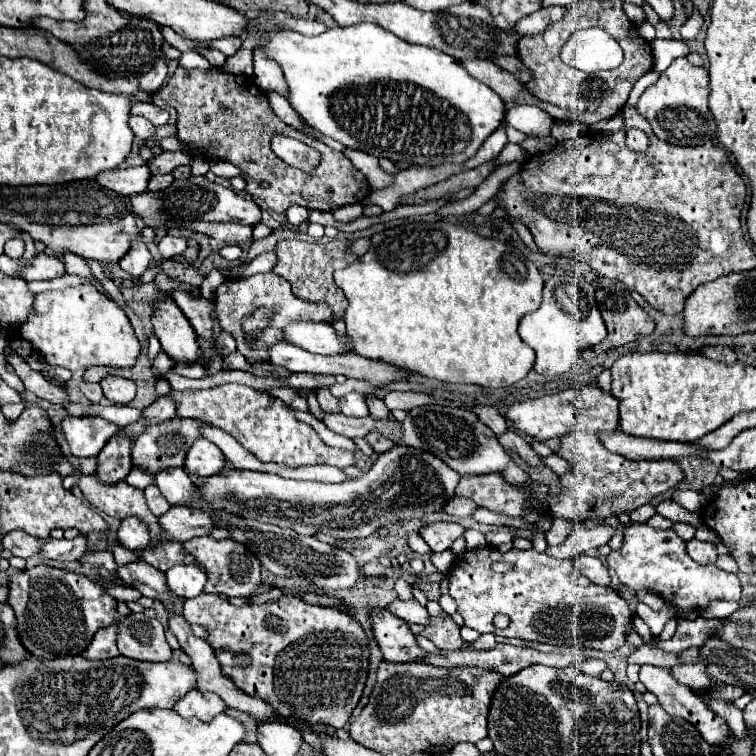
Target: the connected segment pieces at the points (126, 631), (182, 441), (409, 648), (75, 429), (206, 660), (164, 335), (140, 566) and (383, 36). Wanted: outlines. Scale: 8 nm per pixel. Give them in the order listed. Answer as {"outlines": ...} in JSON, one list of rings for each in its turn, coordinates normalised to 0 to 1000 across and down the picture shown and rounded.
{"outlines":[[[[173,811],[155,821],[155,856],[157,864],[184,874],[224,874],[229,869],[226,856],[218,848],[218,832],[208,819],[197,819],[189,811]]],[[[229,552],[218,560],[210,562],[197,562],[176,586],[173,591],[173,607],[176,615],[181,615],[184,620],[194,623],[197,628],[208,628],[224,618],[242,618],[245,610],[245,599],[250,597],[250,586],[255,586],[261,578],[266,578],[263,573],[263,557],[261,554],[239,554],[239,552]]],[[[493,803],[488,808],[493,843],[507,864],[509,874],[546,874],[546,869],[557,869],[557,858],[549,851],[549,840],[541,835],[541,827],[522,816],[512,806]]],[[[89,552],[83,570],[99,604],[128,604],[157,565],[134,552]]],[[[224,806],[224,832],[226,832],[229,840],[234,843],[239,858],[253,869],[253,880],[261,885],[261,911],[263,911],[263,914],[282,914],[282,917],[287,917],[287,919],[298,927],[300,935],[311,935],[311,938],[316,938],[316,940],[324,940],[324,943],[335,946],[340,954],[353,954],[356,948],[364,946],[364,940],[356,938],[356,933],[353,933],[351,927],[345,927],[345,925],[340,925],[340,922],[329,922],[327,917],[319,917],[319,914],[308,906],[308,901],[303,901],[303,898],[292,890],[292,880],[290,880],[290,874],[287,874],[287,866],[282,864],[282,856],[279,856],[271,845],[258,843],[255,835],[253,835],[253,827],[247,824],[247,819],[245,819],[242,813],[229,811],[226,806]]],[[[218,398],[218,403],[208,406],[208,414],[202,414],[202,435],[213,451],[213,462],[231,480],[266,480],[261,440],[231,398]]],[[[189,739],[168,745],[168,747],[157,747],[155,763],[163,771],[184,779],[187,787],[200,790],[200,792],[213,795],[213,798],[229,800],[229,792],[224,787],[224,776],[218,771],[218,761],[213,755],[202,753],[200,747],[194,747]]],[[[340,12],[337,20],[329,25],[329,36],[327,41],[321,44],[321,49],[348,49],[351,57],[340,60],[337,65],[343,65],[345,70],[351,70],[356,78],[361,78],[372,91],[374,91],[374,102],[382,112],[382,136],[385,142],[414,168],[419,171],[422,176],[454,189],[459,197],[472,197],[472,200],[483,200],[488,205],[496,205],[496,208],[512,208],[517,213],[538,213],[538,216],[549,216],[549,218],[586,218],[586,216],[604,216],[604,218],[612,218],[615,213],[620,213],[631,200],[634,194],[639,192],[639,187],[665,163],[668,157],[668,136],[665,131],[652,120],[647,118],[642,110],[626,104],[607,81],[602,81],[599,75],[589,73],[589,70],[578,70],[578,65],[562,65],[562,62],[552,62],[552,60],[541,60],[538,54],[530,54],[525,46],[504,38],[501,33],[493,33],[493,30],[472,30],[467,36],[440,36],[440,38],[433,38],[430,44],[419,46],[419,49],[406,49],[406,46],[398,46],[393,41],[385,41],[380,36],[372,36],[372,38],[361,38],[364,36],[364,17],[356,15],[356,12]]]]}

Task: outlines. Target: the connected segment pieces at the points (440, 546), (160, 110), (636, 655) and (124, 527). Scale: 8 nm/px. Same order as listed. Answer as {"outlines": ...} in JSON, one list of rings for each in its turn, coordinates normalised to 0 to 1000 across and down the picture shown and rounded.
{"outlines":[[[[573,692],[557,700],[557,710],[575,731],[597,726],[599,716],[607,713],[612,705],[615,705],[615,697],[607,692]]],[[[197,134],[194,136],[176,136],[173,139],[173,149],[194,155],[205,168],[213,168],[213,165],[224,163],[224,147],[218,142],[197,136]]],[[[853,848],[837,858],[837,864],[829,869],[829,874],[843,877],[843,880],[858,877],[858,880],[880,882],[880,885],[890,885],[890,882],[901,880],[896,864],[882,864],[882,861],[872,858],[869,851],[853,851]]],[[[165,684],[155,700],[157,718],[171,726],[187,726],[197,716],[197,697],[184,684]]]]}

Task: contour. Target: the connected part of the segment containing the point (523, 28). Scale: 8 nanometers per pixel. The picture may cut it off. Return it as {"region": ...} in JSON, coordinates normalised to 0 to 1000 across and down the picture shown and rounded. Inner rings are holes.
{"region":[[[718,9],[697,22],[692,22],[689,28],[681,30],[681,44],[689,46],[708,46],[724,38],[724,33],[729,33],[731,28],[739,28],[745,22],[745,9]]]}

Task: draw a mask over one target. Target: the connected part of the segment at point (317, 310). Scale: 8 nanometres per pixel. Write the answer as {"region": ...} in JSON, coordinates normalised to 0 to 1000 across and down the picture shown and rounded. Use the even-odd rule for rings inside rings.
{"region":[[[348,361],[348,364],[298,372],[284,385],[284,403],[287,403],[287,419],[290,419],[290,427],[292,427],[292,435],[303,438],[311,446],[313,462],[324,472],[351,472],[351,456],[358,456],[361,451],[372,451],[374,448],[372,435],[382,425],[419,425],[419,427],[422,425],[438,425],[438,409],[433,403],[419,403],[419,401],[406,401],[406,398],[393,396],[385,388],[385,377],[364,361]],[[345,406],[358,409],[361,417],[356,419],[353,435],[343,438],[340,446],[335,446],[335,451],[329,454],[327,446],[324,446],[324,438],[319,433],[319,422],[332,417],[335,411],[340,411]]]}

